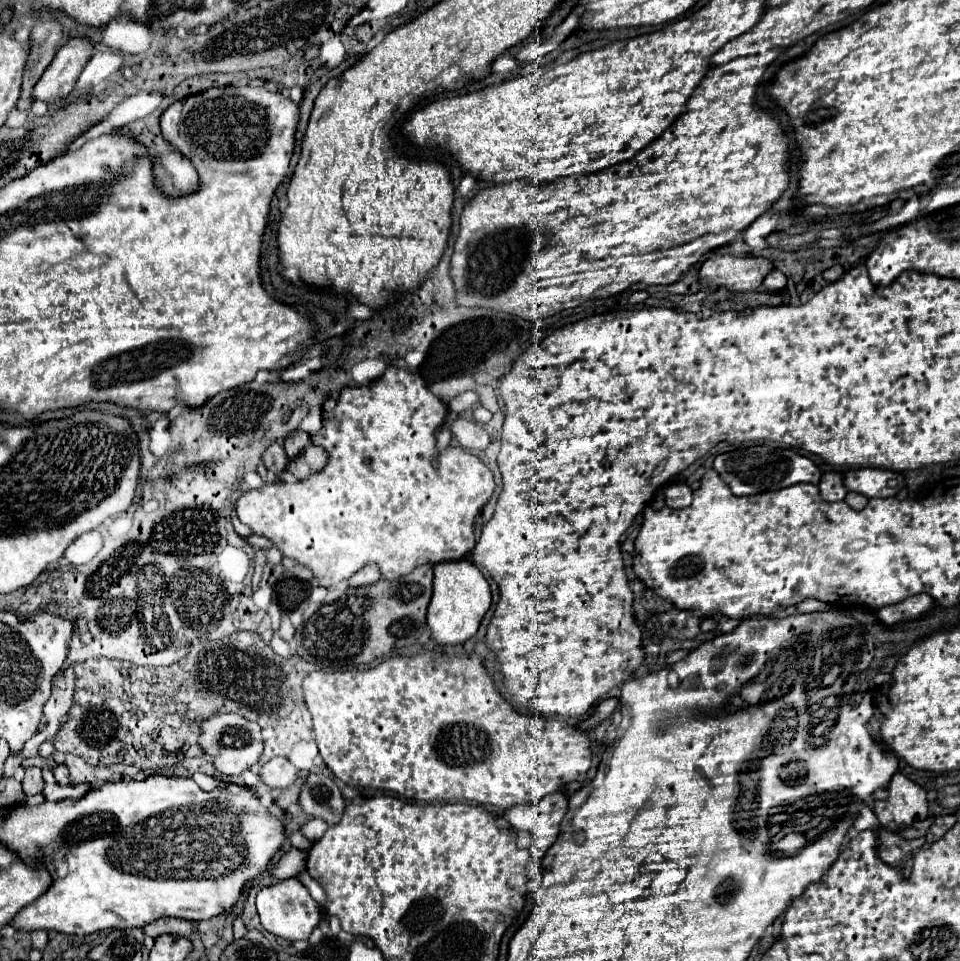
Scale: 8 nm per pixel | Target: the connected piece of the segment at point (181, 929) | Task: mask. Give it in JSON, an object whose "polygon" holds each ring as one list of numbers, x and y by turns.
{"polygon":[[162,917,162,919,156,919,148,925,144,925,142,931,144,931,144,935,150,935,150,937,158,937,160,933,172,933,172,935,188,937,188,935,192,935,192,923,186,919]]}

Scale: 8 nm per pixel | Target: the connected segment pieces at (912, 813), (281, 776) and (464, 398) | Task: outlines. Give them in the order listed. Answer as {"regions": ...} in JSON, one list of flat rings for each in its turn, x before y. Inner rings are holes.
{"regions":[[[896,773,886,789,888,797,878,799,872,805,872,811,882,827,898,831,898,827,908,827,914,821,922,821,928,817,926,791,902,773]],[[274,757,260,769,260,779,270,789,290,787,298,777,298,769,286,757]],[[466,391,466,393,458,395,456,399,452,399,448,407,450,407,450,411,454,411,456,415,460,415,462,411,466,411,466,409,474,407,476,403,478,403,478,395,476,395,474,391]]]}

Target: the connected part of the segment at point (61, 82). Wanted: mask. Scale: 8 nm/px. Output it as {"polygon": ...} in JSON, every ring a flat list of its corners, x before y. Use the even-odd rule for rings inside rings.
{"polygon":[[70,39,56,53,54,61,42,73,40,81,34,85,32,99,42,103,56,103,68,97,74,83,92,55,92,45,86,39]]}

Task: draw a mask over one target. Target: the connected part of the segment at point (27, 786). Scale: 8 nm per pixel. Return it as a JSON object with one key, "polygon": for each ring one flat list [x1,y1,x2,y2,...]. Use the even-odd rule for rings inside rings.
{"polygon":[[28,767,26,775,24,775,24,781,22,781,22,787,24,787,26,795,38,795,38,793,42,793,42,787,44,787,42,769]]}

